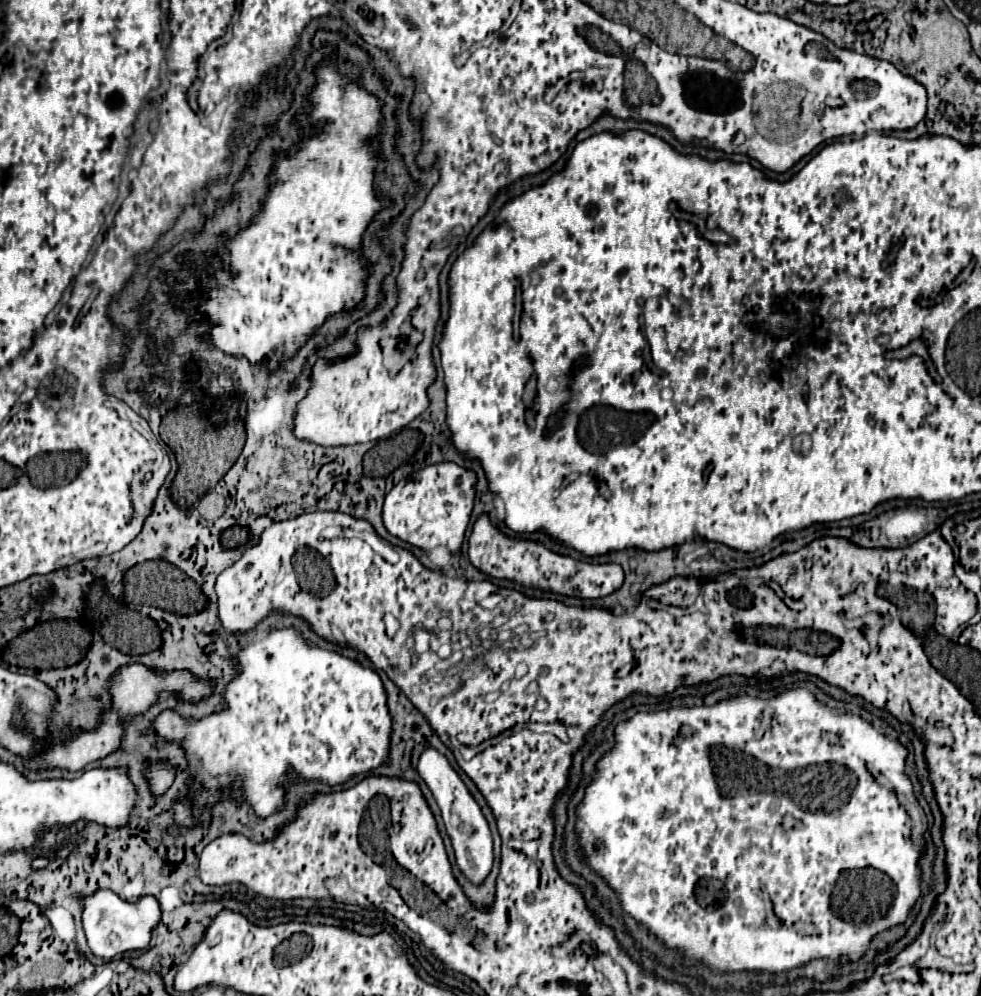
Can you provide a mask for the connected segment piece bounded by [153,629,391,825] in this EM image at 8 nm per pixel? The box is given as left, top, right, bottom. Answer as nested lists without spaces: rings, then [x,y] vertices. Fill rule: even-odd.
[[[293,629],[273,631],[265,639],[251,643],[239,651],[239,663],[243,665],[243,673],[225,693],[229,705],[225,711],[193,723],[181,719],[173,711],[165,711],[153,721],[159,735],[175,739],[187,749],[197,777],[205,783],[205,793],[197,797],[195,809],[191,809],[187,801],[175,805],[177,825],[207,825],[209,805],[219,797],[219,785],[233,785],[239,799],[249,801],[259,817],[267,817],[283,803],[283,791],[279,785],[289,765],[303,779],[321,779],[329,785],[337,785],[345,783],[355,773],[367,773],[387,761],[391,717],[387,711],[383,683],[373,669],[367,669],[335,651],[309,647]],[[203,805],[207,805],[205,811],[201,811]]]

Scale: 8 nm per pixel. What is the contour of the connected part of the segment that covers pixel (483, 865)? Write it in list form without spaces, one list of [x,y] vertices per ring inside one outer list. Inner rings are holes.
[[[429,747],[429,749],[423,751],[423,755],[419,759],[419,765],[417,765],[417,771],[423,777],[423,781],[429,785],[429,789],[431,789],[431,793],[433,793],[439,809],[441,809],[447,833],[449,833],[453,849],[455,849],[457,865],[461,867],[461,871],[473,883],[481,883],[487,877],[487,873],[491,871],[491,865],[493,865],[491,831],[489,831],[487,819],[481,813],[481,807],[471,797],[471,793],[465,787],[465,783],[461,781],[461,777],[459,775],[451,775],[451,773],[457,773],[457,771],[449,765],[445,755],[441,755],[437,749]]]

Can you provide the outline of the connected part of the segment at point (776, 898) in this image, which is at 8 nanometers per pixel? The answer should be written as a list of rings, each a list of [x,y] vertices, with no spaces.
[[[791,689],[769,701],[737,697],[721,701],[713,707],[673,707],[659,713],[637,713],[633,719],[617,725],[615,741],[615,749],[599,761],[597,777],[585,789],[585,799],[577,809],[577,833],[583,845],[583,855],[591,869],[607,879],[619,893],[623,911],[647,925],[667,947],[679,949],[687,963],[705,961],[717,971],[759,969],[767,973],[781,973],[783,969],[799,967],[815,957],[827,957],[835,963],[845,959],[855,961],[863,957],[867,943],[875,933],[903,923],[909,909],[919,899],[921,889],[917,859],[925,843],[925,815],[915,801],[911,781],[903,771],[907,749],[899,741],[881,735],[859,715],[831,711],[807,689]]]

